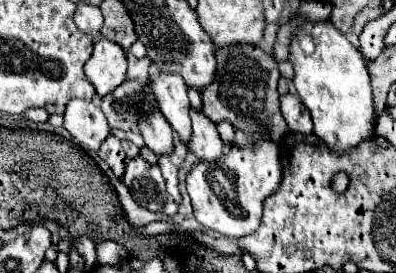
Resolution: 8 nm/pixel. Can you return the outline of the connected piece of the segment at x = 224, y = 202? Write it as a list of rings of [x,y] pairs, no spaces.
[[[250,142],[246,148],[240,148],[238,144],[230,146],[230,150],[216,162],[200,160],[186,176],[186,188],[192,198],[194,218],[204,228],[232,238],[256,232],[262,220],[264,200],[272,196],[276,188],[280,188],[282,162],[278,152],[278,144]]]

